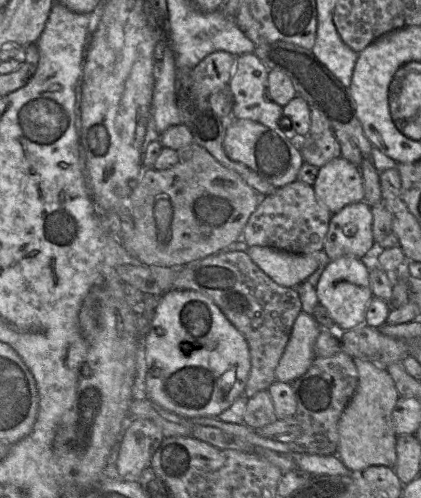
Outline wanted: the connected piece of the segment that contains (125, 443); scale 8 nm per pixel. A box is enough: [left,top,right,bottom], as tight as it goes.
[118,416,163,481]

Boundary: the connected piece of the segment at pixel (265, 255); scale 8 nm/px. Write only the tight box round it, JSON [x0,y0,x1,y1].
[246,246,319,288]

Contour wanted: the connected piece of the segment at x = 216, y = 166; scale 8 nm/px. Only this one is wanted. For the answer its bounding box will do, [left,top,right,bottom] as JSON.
[122,149,260,267]

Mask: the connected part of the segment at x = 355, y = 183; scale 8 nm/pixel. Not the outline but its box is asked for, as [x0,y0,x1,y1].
[312,156,364,214]

